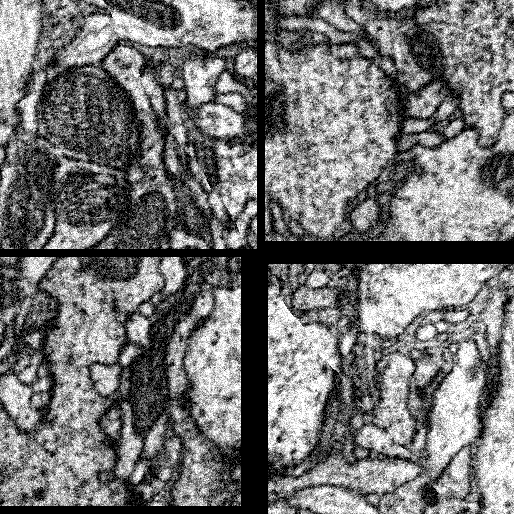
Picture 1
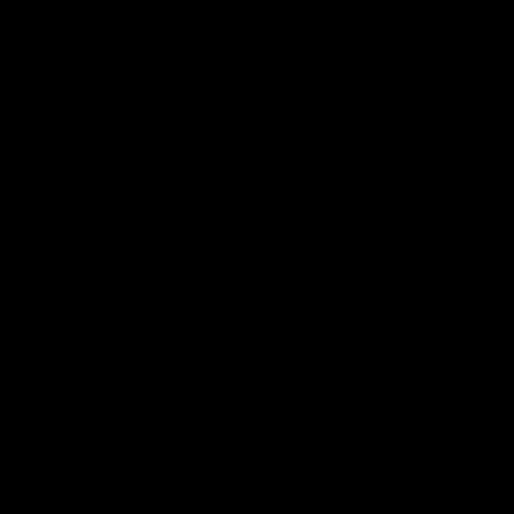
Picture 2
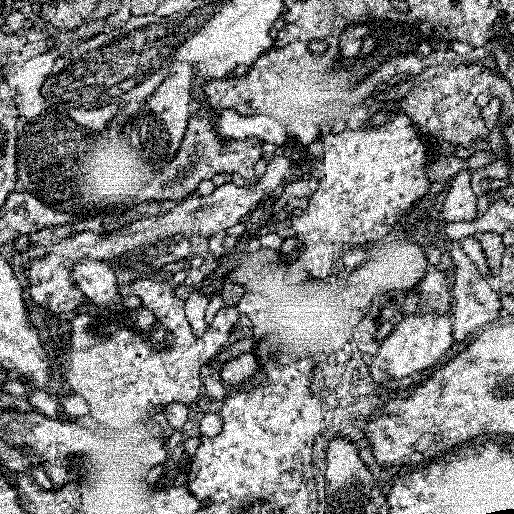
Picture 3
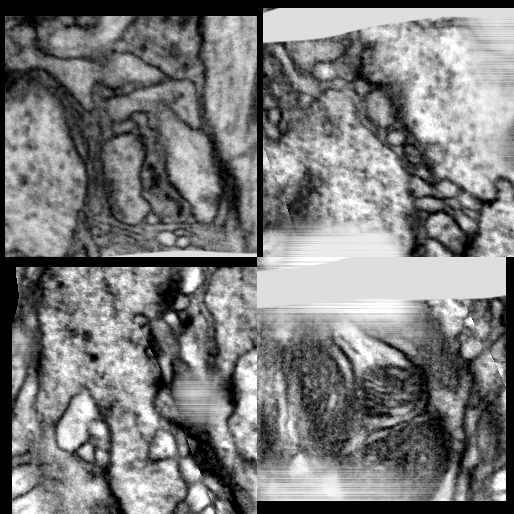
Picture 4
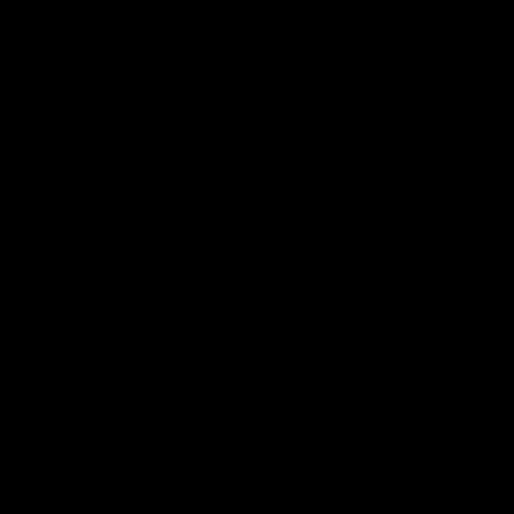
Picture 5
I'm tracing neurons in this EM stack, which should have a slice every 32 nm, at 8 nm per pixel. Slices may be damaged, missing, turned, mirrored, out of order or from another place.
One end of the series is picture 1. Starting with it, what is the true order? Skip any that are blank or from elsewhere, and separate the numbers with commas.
1, 4, 3

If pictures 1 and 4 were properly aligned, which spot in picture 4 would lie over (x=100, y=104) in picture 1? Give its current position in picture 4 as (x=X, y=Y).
(x=405, y=481)

